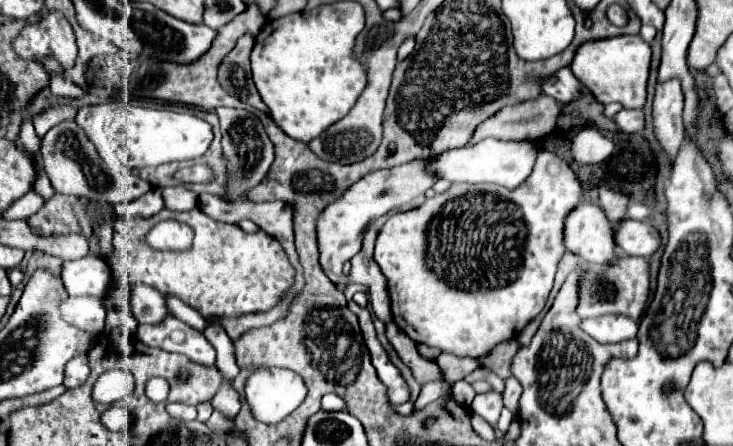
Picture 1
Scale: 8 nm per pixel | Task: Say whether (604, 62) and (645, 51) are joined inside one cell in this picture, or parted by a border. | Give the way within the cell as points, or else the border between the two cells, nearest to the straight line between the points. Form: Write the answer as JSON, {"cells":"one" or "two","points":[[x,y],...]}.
{"cells":"one","points":[[624,56]]}

